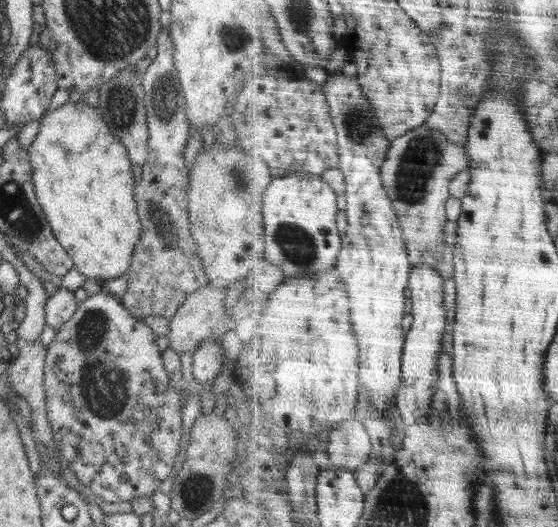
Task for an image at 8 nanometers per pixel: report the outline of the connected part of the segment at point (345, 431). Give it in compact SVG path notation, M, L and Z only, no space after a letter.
M356 417L332 430L326 447L333 466L354 470L372 460L372 450L371 432Z

